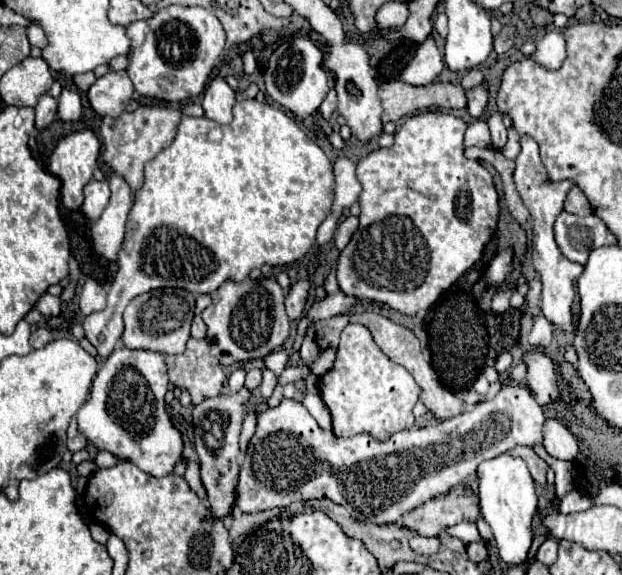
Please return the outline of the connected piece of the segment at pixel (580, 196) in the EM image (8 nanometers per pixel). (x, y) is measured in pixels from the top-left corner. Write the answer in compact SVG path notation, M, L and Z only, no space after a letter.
M576 185L570 189L570 193L568 193L568 197L566 197L564 211L574 213L574 215L590 215L590 213L592 213L592 207L590 207L586 195L584 195Z

